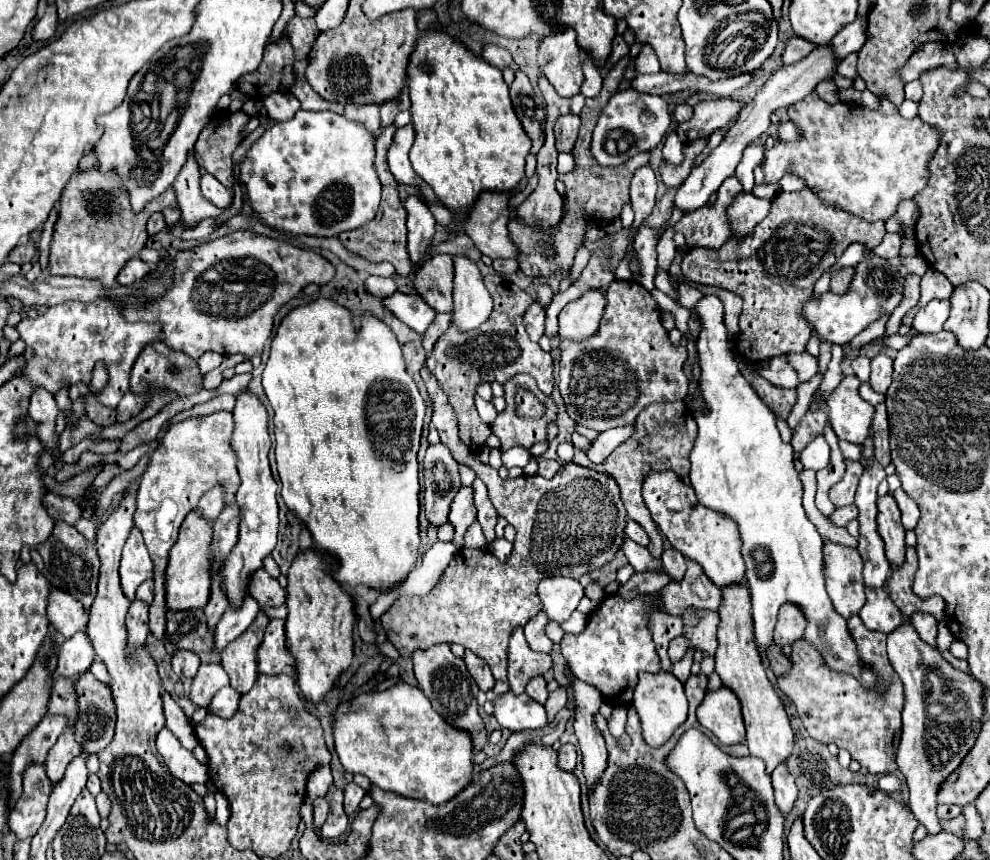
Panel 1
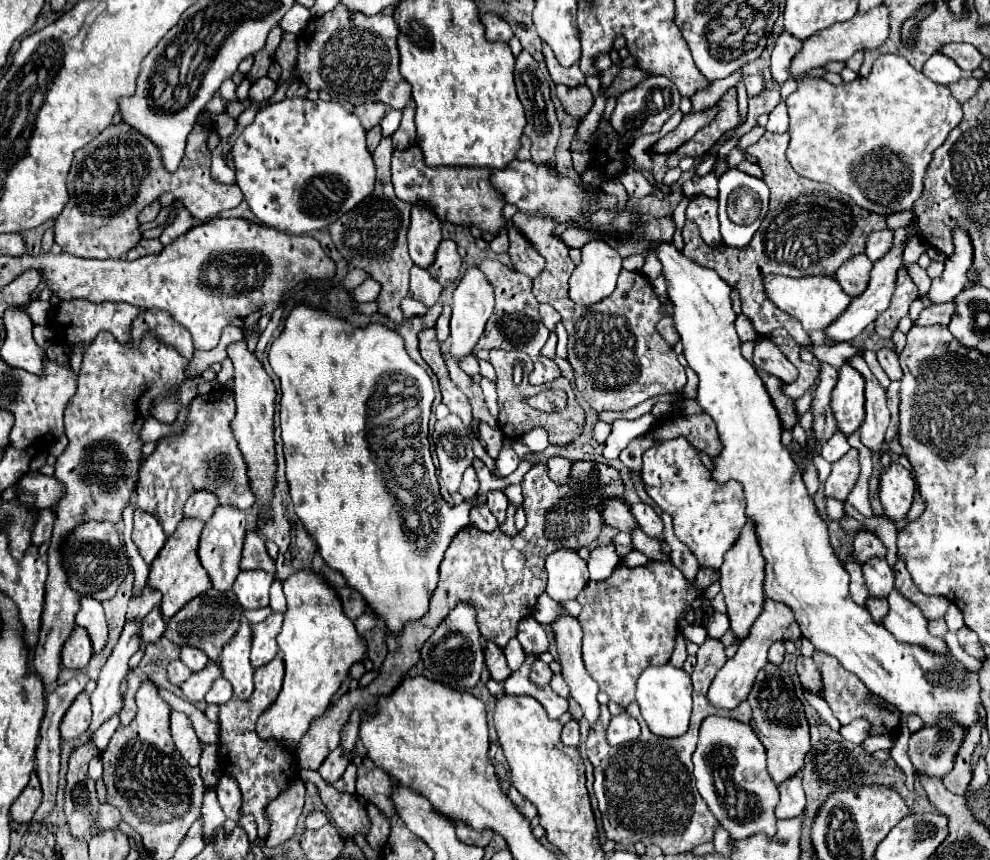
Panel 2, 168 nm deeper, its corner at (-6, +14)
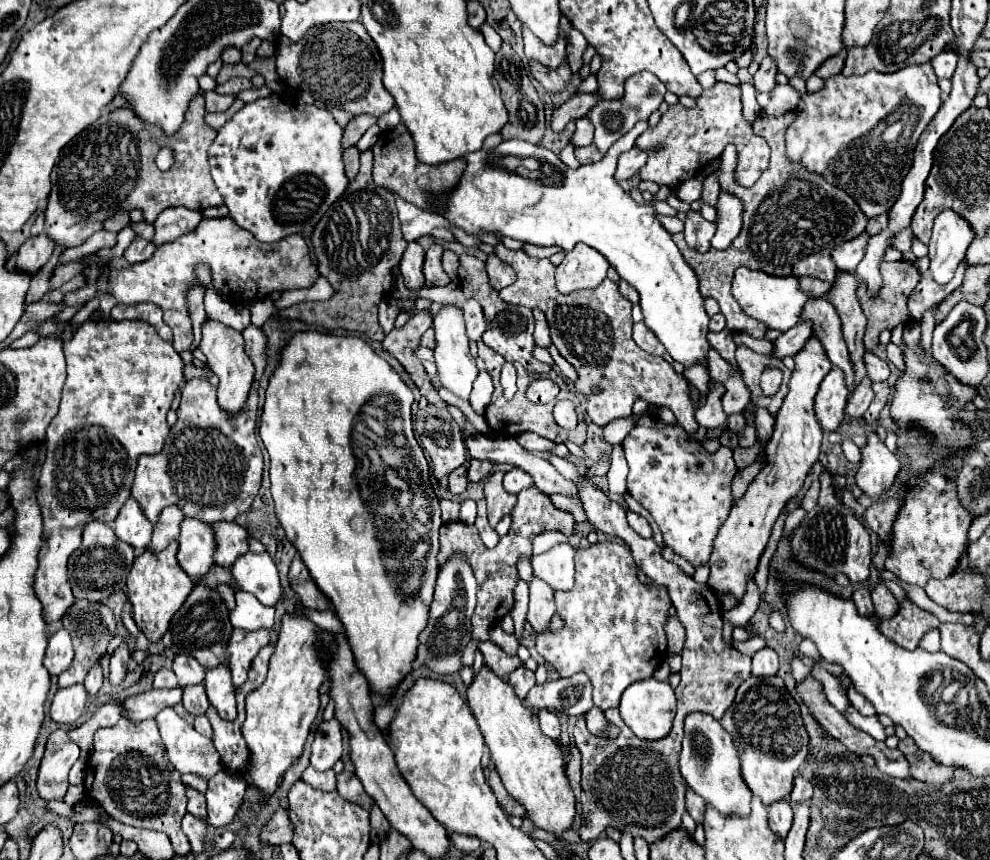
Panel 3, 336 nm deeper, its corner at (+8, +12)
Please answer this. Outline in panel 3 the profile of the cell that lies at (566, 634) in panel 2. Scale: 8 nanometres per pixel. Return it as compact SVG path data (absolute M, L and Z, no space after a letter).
M532 576L530 580L530 606L528 606L528 622L536 632L544 632L550 618L554 616L554 590L540 578Z

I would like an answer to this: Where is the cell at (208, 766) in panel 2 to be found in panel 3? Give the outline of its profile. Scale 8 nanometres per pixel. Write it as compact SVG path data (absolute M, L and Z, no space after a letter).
M186 788L186 794L188 794L188 812L194 814L196 818L206 820L206 798L204 798L204 794L200 794L192 788Z

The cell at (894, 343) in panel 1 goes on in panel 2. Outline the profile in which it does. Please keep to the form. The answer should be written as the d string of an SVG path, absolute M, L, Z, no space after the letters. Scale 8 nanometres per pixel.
M940 304L940 306L928 306L922 310L922 314L918 316L918 320L914 322L914 326L934 326L934 324L942 324L946 326L950 322L950 316L954 312L952 304Z

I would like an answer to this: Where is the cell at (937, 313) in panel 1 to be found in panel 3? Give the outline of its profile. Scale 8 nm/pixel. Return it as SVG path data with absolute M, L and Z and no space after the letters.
M942 210L936 216L928 244L928 258L932 278L938 284L952 280L974 236L972 226L968 226L968 222L964 222L964 218L960 218L954 210Z

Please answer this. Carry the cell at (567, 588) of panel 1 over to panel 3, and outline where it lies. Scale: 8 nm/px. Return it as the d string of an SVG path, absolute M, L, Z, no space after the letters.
M556 544L548 552L532 558L532 568L538 578L544 578L554 590L570 590L574 586L574 548Z

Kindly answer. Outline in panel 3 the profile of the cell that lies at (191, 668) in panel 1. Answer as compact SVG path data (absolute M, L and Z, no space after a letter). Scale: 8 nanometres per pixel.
M178 654L174 658L174 668L172 670L178 678L180 688L186 688L186 686L192 686L192 684L202 684L204 674L206 674L206 668L196 658L192 658L188 654Z

